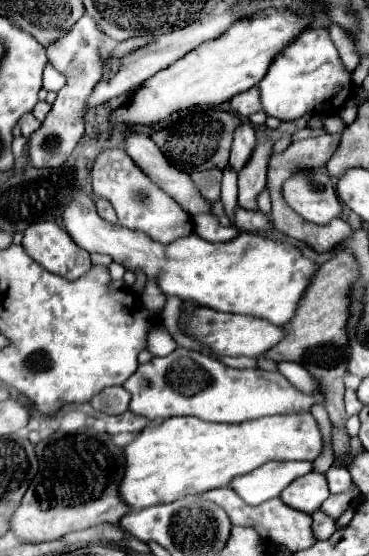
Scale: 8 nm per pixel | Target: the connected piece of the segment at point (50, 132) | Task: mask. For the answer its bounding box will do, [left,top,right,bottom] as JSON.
[27,16,105,168]

